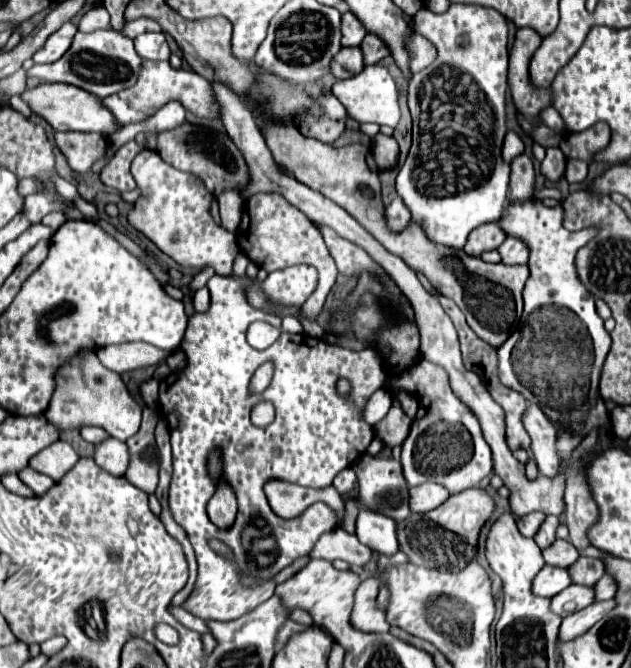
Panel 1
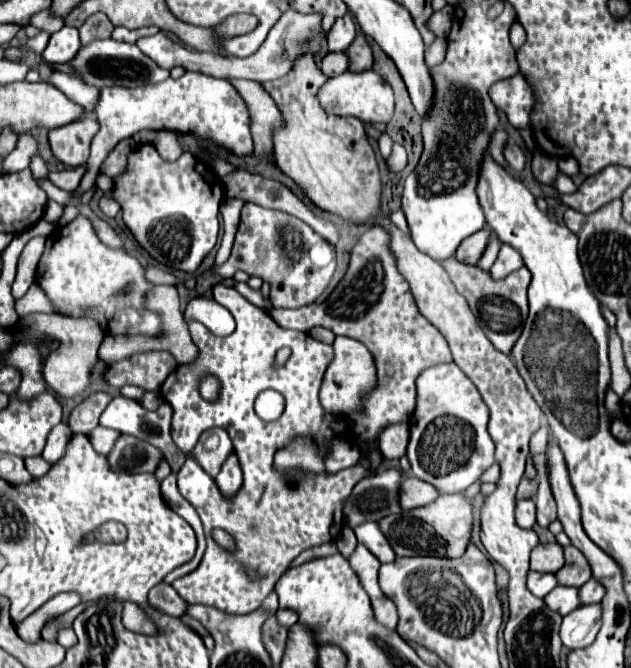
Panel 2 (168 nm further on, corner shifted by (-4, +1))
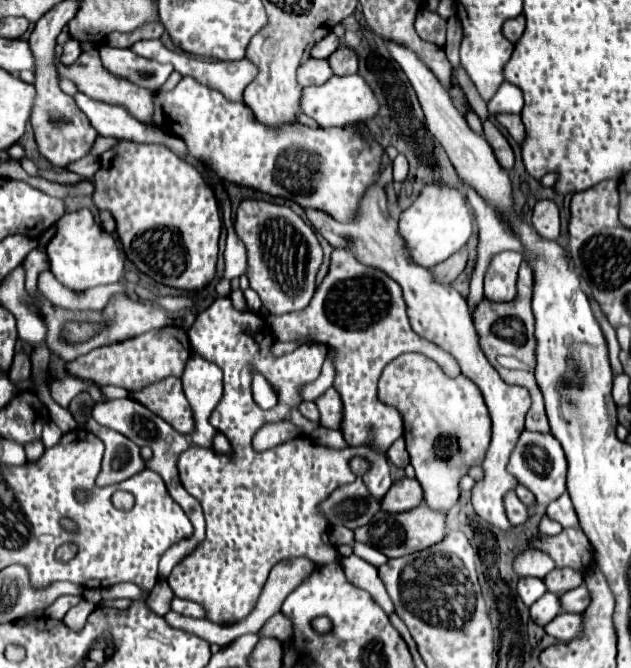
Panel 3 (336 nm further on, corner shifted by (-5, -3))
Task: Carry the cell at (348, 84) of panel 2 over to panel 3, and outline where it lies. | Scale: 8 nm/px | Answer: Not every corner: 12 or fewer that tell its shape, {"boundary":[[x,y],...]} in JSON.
{"boundary":[[331,76],[301,90],[319,126],[373,118],[377,98],[359,76]]}

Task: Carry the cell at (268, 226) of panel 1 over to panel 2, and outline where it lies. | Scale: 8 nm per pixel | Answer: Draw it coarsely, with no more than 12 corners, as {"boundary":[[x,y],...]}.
{"boundary":[[246,202],[230,258],[276,308],[316,302],[336,250],[302,220]]}

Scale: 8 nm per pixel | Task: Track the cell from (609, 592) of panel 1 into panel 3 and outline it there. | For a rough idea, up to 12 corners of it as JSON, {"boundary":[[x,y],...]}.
{"boundary":[[581,584],[561,594],[561,612],[583,612],[589,592]]}

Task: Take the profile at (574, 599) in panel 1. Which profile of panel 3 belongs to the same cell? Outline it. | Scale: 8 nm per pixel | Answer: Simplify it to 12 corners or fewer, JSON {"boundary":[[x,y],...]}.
{"boundary":[[545,592],[529,608],[535,624],[545,626],[559,614],[559,596]]}

